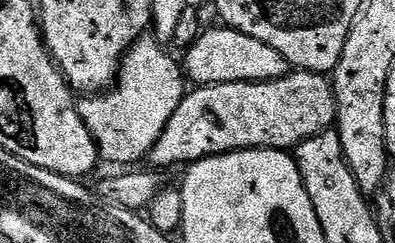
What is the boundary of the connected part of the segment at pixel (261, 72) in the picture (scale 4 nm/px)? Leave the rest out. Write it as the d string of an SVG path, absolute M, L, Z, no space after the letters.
M219 29L200 32L192 46L183 51L182 70L189 83L196 82L192 84L201 87L231 82L269 82L289 73L287 60L268 44L237 30Z

